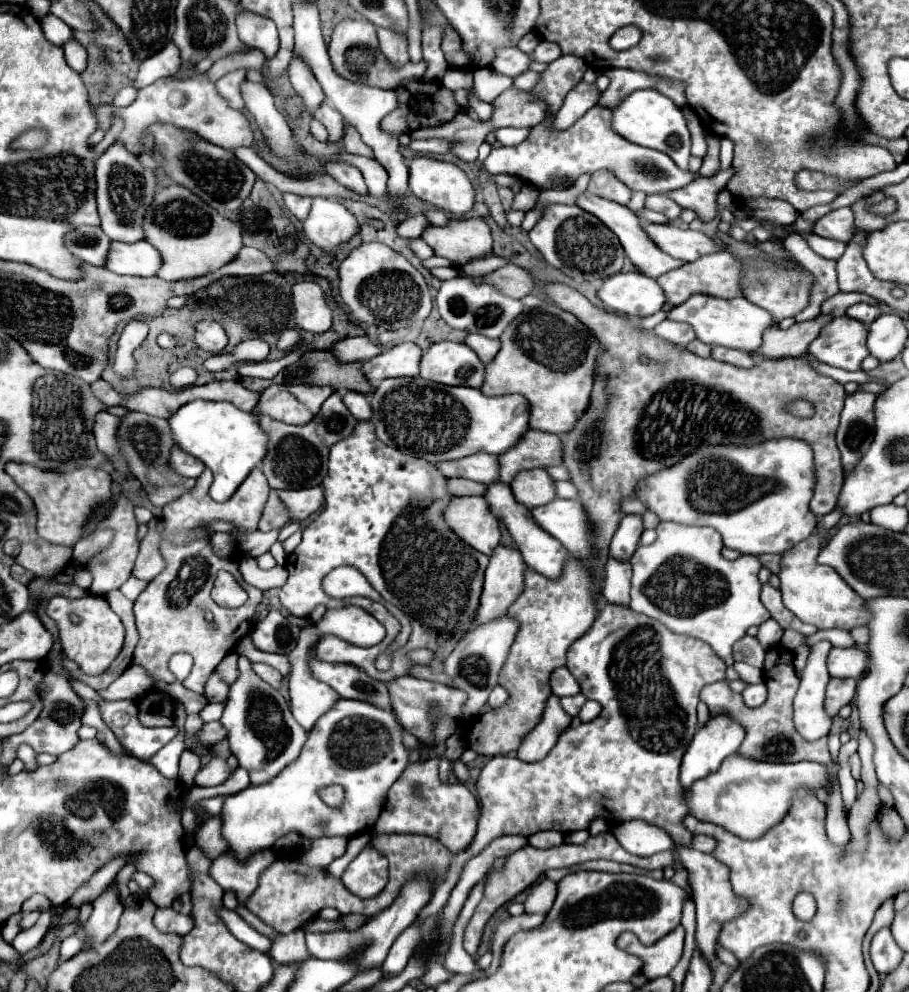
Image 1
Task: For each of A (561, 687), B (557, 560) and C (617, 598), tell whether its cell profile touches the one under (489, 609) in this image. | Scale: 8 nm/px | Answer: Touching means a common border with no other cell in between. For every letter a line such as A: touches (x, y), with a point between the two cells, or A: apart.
A: apart
B: touches (522, 557)
C: apart

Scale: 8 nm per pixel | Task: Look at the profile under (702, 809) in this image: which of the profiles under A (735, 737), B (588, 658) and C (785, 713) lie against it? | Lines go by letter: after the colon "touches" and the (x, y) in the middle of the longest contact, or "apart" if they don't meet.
A: touches (712, 772)
B: touches (686, 802)
C: touches (782, 762)

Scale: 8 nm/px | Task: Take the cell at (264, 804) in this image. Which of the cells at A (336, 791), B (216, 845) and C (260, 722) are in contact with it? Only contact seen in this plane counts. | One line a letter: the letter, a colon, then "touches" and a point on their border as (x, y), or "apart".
A: touches (324, 799)
B: touches (222, 833)
C: touches (285, 767)

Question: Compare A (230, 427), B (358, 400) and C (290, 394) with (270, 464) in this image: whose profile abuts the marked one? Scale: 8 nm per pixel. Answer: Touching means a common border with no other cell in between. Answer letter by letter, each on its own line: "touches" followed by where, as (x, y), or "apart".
A: touches (267, 441)
B: touches (348, 408)
C: touches (305, 423)

